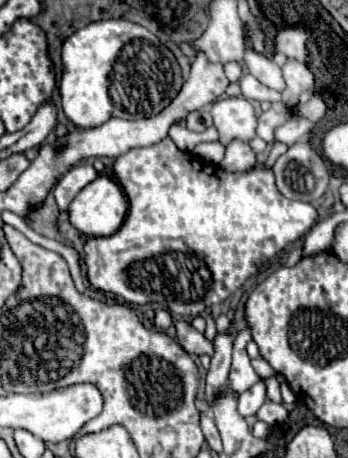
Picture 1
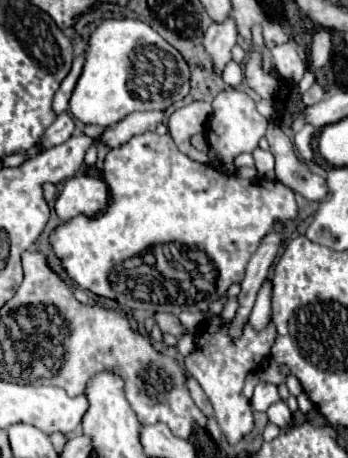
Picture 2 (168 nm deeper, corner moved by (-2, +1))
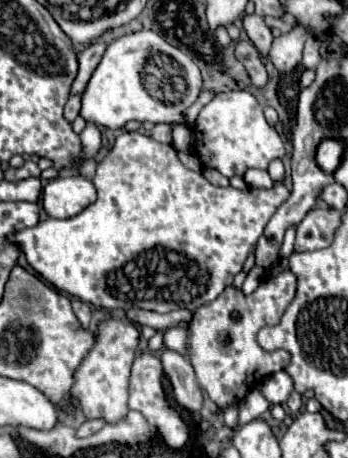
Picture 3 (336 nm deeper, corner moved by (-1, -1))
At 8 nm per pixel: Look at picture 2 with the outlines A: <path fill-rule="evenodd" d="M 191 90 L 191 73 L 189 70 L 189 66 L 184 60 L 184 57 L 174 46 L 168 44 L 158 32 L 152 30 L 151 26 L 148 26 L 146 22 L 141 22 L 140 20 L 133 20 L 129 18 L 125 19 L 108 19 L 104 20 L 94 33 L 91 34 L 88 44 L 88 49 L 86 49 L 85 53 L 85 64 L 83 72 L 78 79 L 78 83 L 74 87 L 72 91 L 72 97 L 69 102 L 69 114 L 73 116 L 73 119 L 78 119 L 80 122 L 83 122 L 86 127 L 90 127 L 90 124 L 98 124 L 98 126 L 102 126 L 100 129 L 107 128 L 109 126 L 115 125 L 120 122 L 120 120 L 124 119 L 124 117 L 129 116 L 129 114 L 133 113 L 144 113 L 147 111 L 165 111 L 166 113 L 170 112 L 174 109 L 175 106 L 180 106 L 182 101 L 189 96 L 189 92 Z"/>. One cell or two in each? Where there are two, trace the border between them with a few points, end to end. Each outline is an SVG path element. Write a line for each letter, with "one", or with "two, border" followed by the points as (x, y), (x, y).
A: one

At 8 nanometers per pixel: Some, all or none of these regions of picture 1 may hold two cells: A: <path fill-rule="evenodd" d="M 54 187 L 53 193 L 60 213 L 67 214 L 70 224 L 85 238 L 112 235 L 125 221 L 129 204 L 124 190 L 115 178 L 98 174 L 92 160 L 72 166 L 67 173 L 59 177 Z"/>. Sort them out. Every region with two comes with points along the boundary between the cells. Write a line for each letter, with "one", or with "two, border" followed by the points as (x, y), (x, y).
A: two, border (99, 174), (73, 197), (68, 205), (68, 214)

